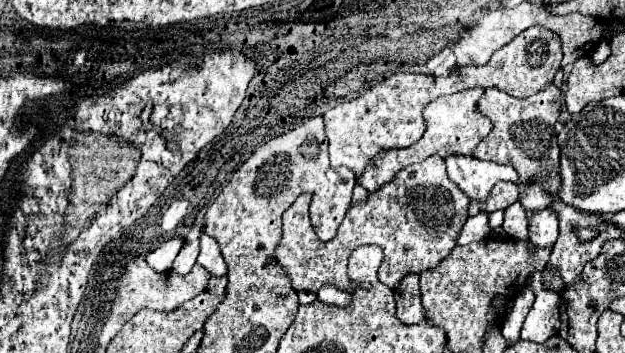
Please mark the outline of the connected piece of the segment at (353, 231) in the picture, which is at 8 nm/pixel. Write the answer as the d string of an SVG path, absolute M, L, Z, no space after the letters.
M432 155L422 163L402 169L390 183L374 191L368 201L350 205L342 225L338 227L338 235L328 243L322 243L316 237L310 225L308 205L310 195L304 193L284 213L284 235L274 255L278 263L288 271L292 287L296 291L318 293L322 285L334 285L340 291L360 289L348 277L346 263L350 251L354 251L356 245L364 243L376 243L384 249L384 261L378 269L378 281L388 285L390 289L394 289L408 273L434 269L456 247L456 239L468 219L470 199L458 189L456 183L448 179L444 159L439 155Z

